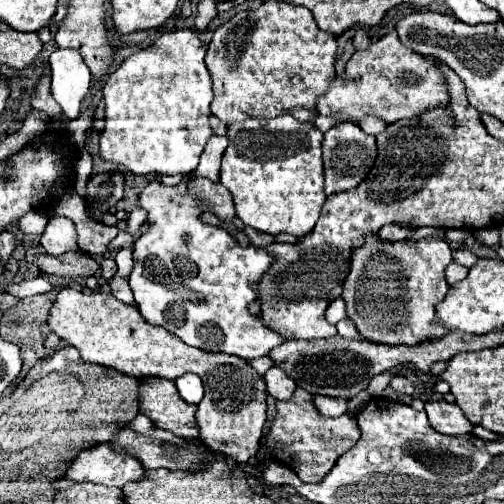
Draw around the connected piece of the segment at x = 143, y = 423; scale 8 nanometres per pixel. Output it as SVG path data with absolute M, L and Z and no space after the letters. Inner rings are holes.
M138 414L134 420L132 420L132 424L128 424L130 428L134 428L136 432L140 432L140 434L152 434L152 428L154 428L154 424L148 420L148 418L144 418L144 414Z

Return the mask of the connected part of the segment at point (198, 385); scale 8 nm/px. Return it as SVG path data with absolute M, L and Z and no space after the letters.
M184 374L176 380L176 388L180 392L180 396L188 402L188 404L198 404L204 396L204 388L202 388L202 380L196 374Z

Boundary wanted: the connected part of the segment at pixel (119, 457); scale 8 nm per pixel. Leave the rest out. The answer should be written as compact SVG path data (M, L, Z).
M96 444L94 448L82 450L68 468L66 476L56 482L56 490L64 490L72 482L96 482L104 486L118 486L122 488L126 482L142 478L144 470L140 462L124 452L110 450L110 444Z

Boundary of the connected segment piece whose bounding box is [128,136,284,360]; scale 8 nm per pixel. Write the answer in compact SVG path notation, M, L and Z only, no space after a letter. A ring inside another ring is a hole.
M212 136L200 156L200 164L192 174L178 174L174 176L163 176L160 178L162 186L158 180L148 183L148 186L140 192L138 197L139 207L148 212L148 220L152 222L150 230L142 234L136 244L134 244L134 268L128 278L136 306L140 314L168 332L176 334L184 344L196 346L200 350L208 352L226 352L240 356L244 360L260 358L266 356L274 346L282 344L284 340L266 328L256 316L248 314L248 304L256 298L256 292L252 288L252 282L262 276L264 270L272 264L270 254L266 254L260 248L242 248L224 228L220 226L206 226L198 220L200 210L196 206L194 194L188 192L186 188L178 188L179 182L188 178L208 178L212 182L220 182L220 158L228 146L226 136Z

